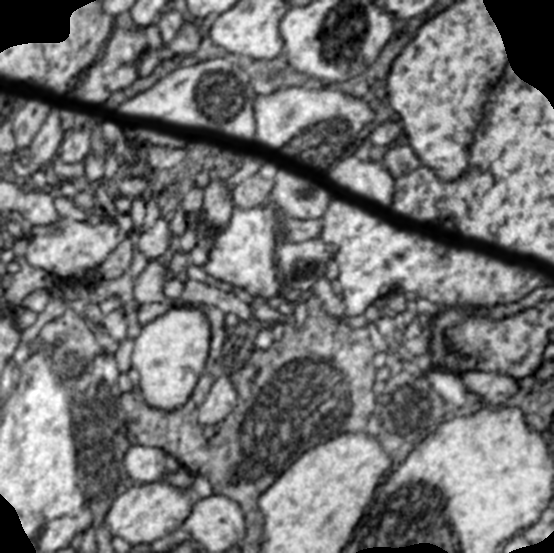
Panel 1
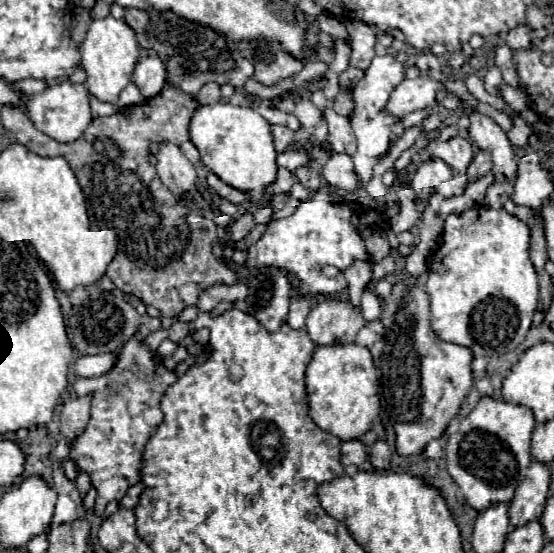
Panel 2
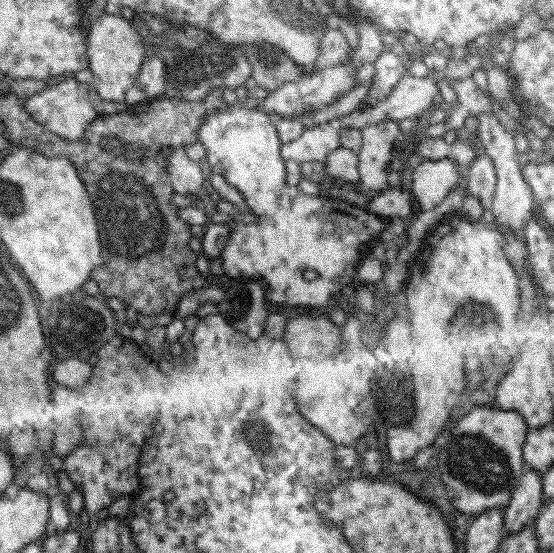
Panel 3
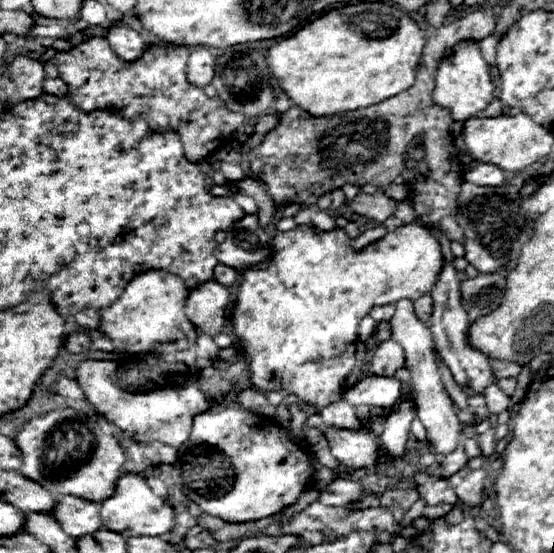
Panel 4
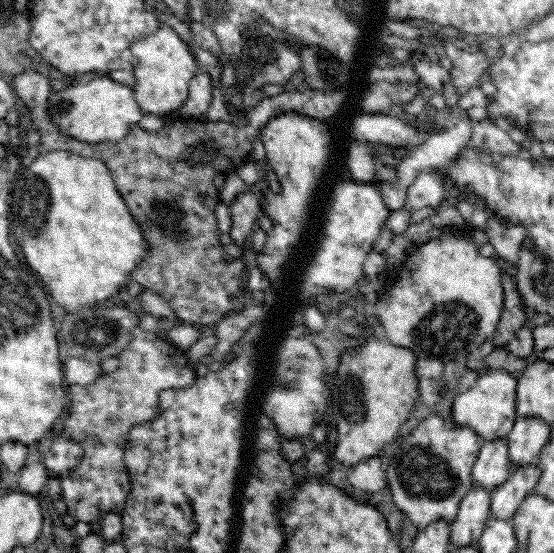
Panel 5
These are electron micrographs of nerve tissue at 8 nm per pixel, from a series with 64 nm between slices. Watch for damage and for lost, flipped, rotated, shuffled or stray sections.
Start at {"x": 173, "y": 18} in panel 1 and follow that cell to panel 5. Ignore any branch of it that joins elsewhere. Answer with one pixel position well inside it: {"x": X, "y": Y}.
{"x": 546, "y": 337}

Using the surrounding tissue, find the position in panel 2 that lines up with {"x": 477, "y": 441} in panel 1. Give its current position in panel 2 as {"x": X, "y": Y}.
{"x": 40, "y": 366}

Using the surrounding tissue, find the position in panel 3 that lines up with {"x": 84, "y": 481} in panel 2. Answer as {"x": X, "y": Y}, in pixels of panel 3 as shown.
{"x": 79, "y": 483}

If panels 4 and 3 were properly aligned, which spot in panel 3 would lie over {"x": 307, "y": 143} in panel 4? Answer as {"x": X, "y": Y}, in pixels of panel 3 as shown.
{"x": 134, "y": 260}

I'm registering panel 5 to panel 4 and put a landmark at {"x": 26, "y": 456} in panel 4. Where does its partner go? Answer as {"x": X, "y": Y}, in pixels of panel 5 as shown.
{"x": 438, "y": 510}

